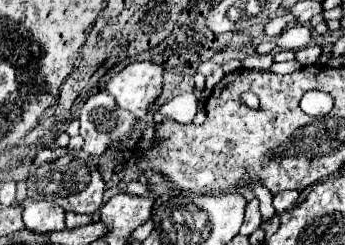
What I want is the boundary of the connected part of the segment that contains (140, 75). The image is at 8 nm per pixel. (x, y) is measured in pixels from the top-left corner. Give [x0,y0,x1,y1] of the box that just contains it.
[107,62,163,118]

